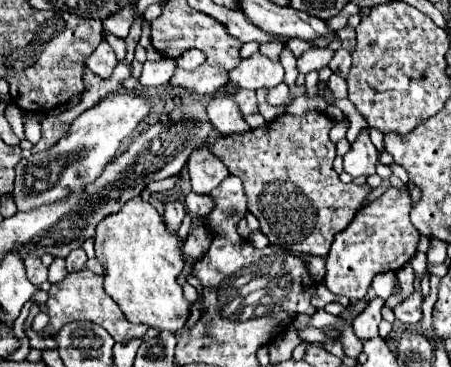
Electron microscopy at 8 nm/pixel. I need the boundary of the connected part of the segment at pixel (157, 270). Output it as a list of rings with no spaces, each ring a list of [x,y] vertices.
[[[136,197],[124,203],[116,215],[108,215],[96,227],[96,259],[104,265],[104,289],[118,303],[130,323],[144,323],[158,331],[176,333],[190,317],[192,303],[186,301],[178,277],[184,269],[182,239],[166,231],[158,211]]]

